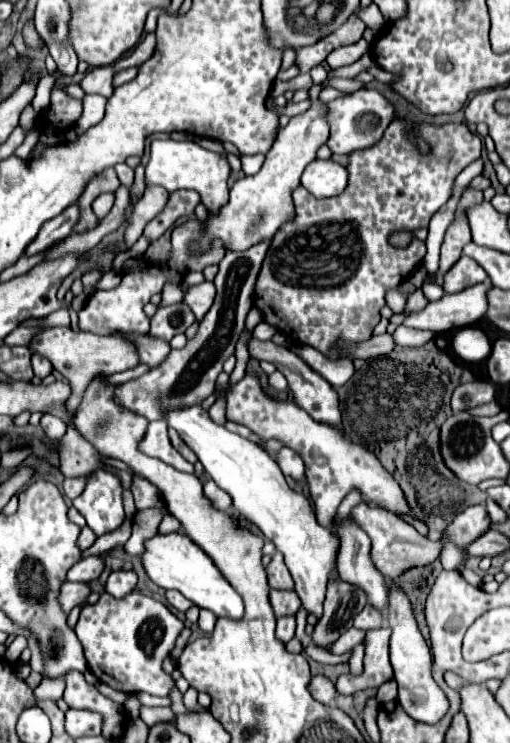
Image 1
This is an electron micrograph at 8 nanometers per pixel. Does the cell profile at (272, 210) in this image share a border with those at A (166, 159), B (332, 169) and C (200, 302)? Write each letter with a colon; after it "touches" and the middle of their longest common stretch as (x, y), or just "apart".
A: touches (222, 205)
B: touches (304, 169)
C: apart

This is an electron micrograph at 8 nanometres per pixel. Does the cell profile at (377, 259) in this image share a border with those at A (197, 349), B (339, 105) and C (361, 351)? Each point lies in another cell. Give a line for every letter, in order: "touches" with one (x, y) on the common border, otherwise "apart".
A: touches (258, 273)
B: touches (376, 143)
C: touches (358, 341)

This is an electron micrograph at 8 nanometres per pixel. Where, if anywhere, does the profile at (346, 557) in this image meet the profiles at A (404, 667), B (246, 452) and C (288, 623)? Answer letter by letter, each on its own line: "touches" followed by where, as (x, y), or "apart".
A: touches (388, 598)
B: touches (338, 550)
C: apart

